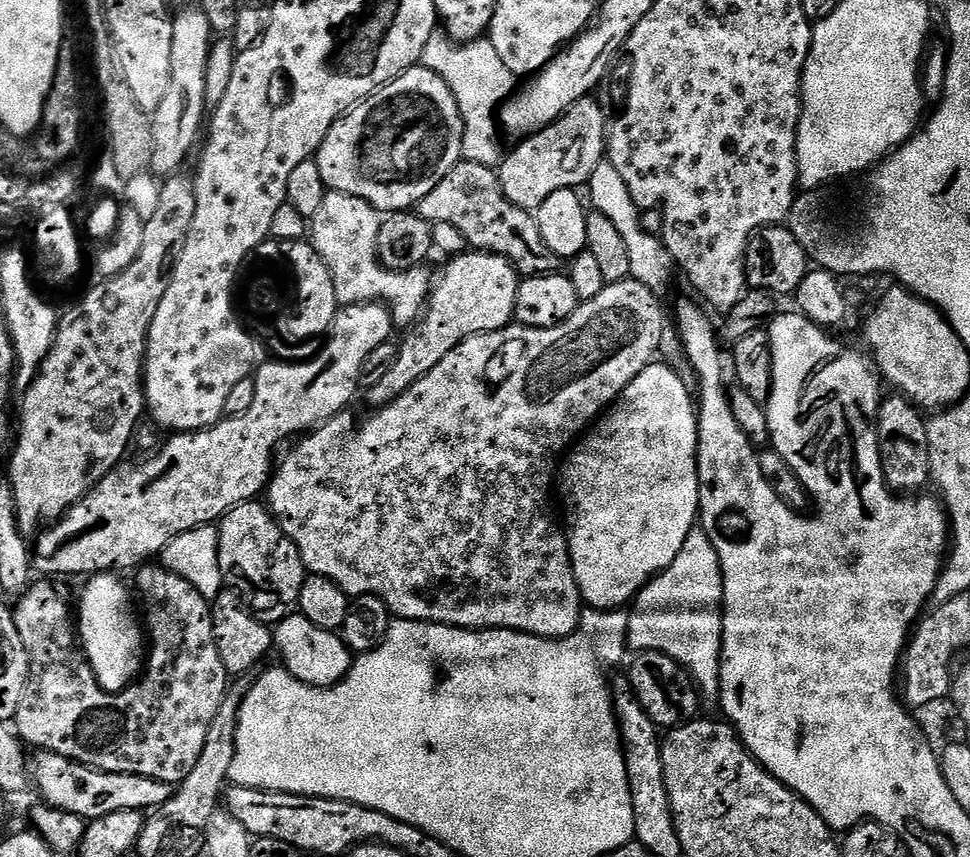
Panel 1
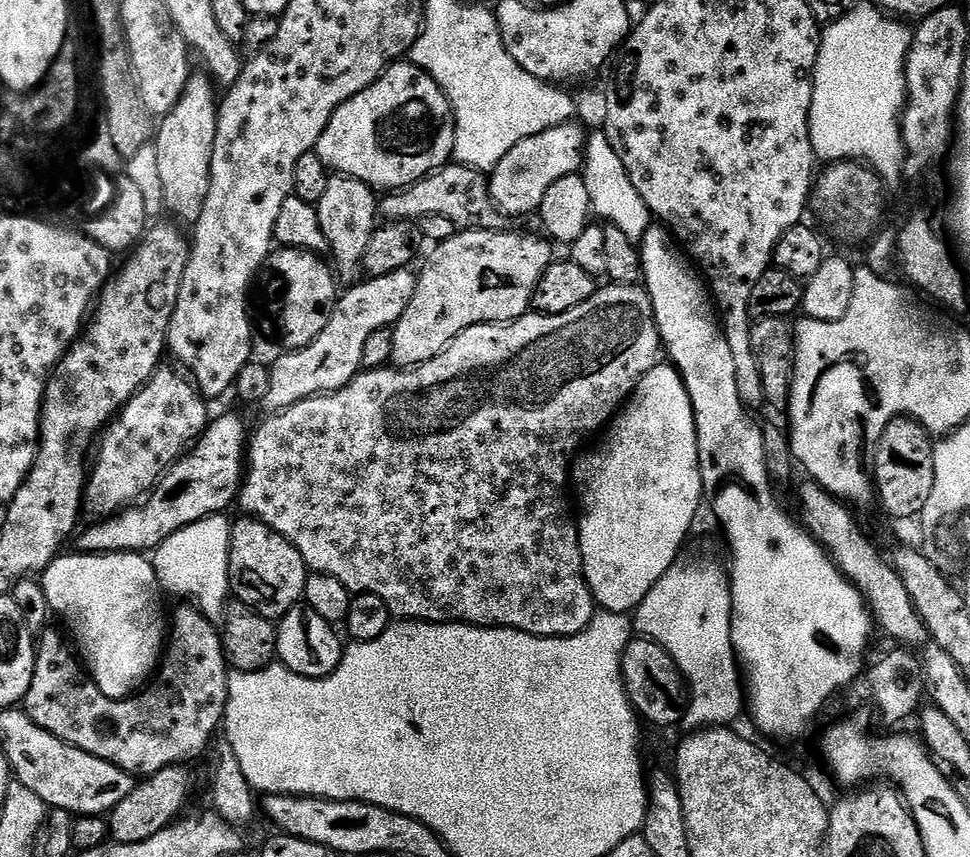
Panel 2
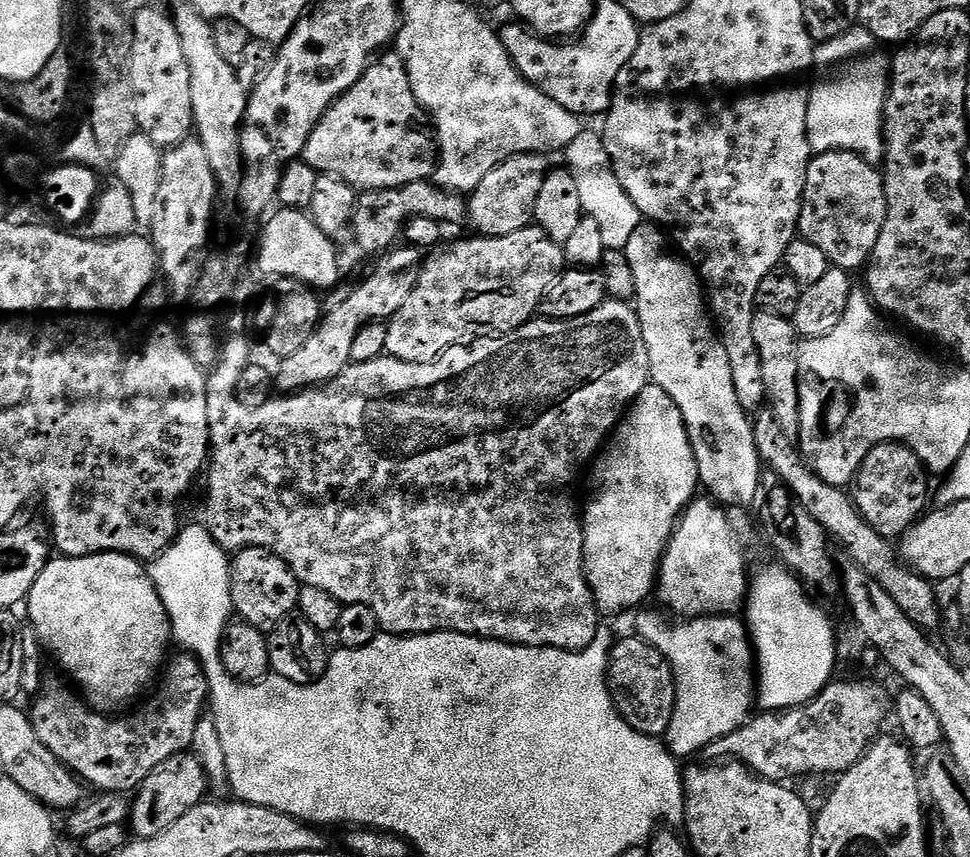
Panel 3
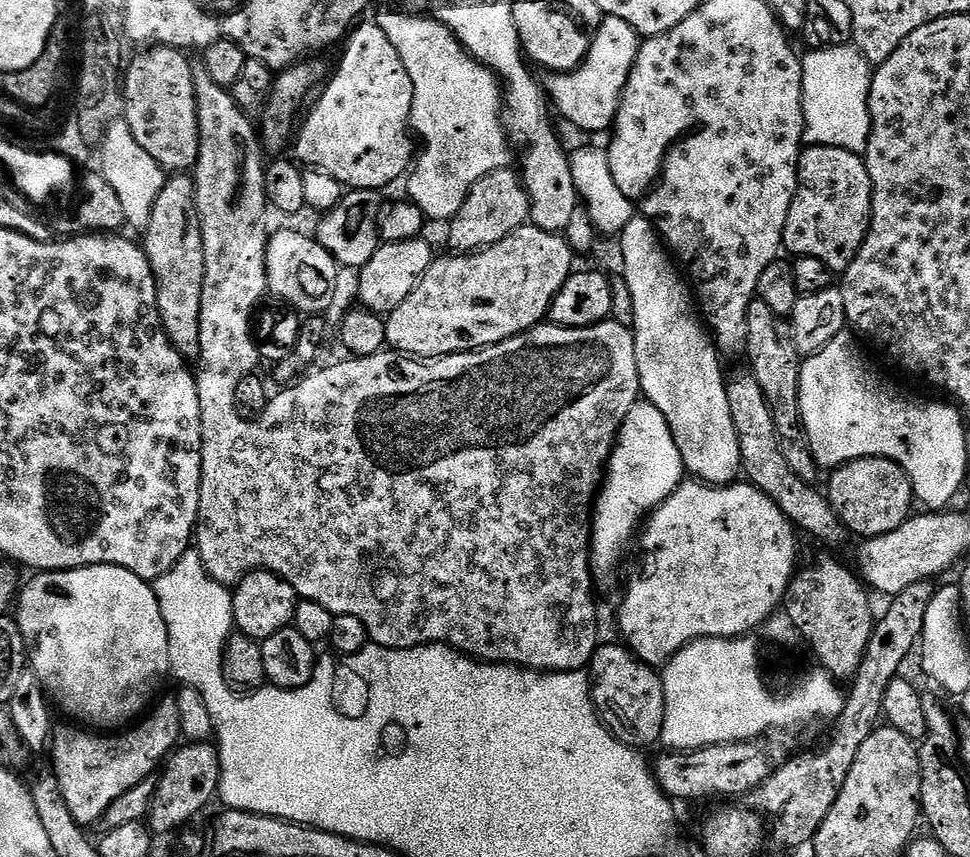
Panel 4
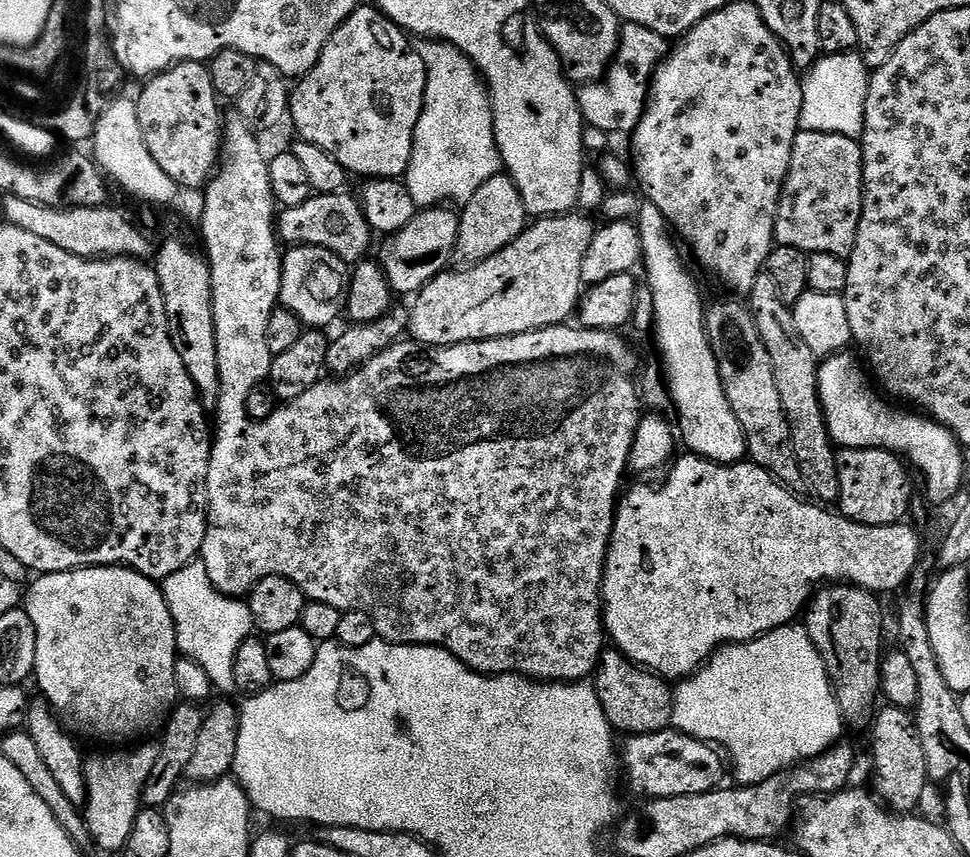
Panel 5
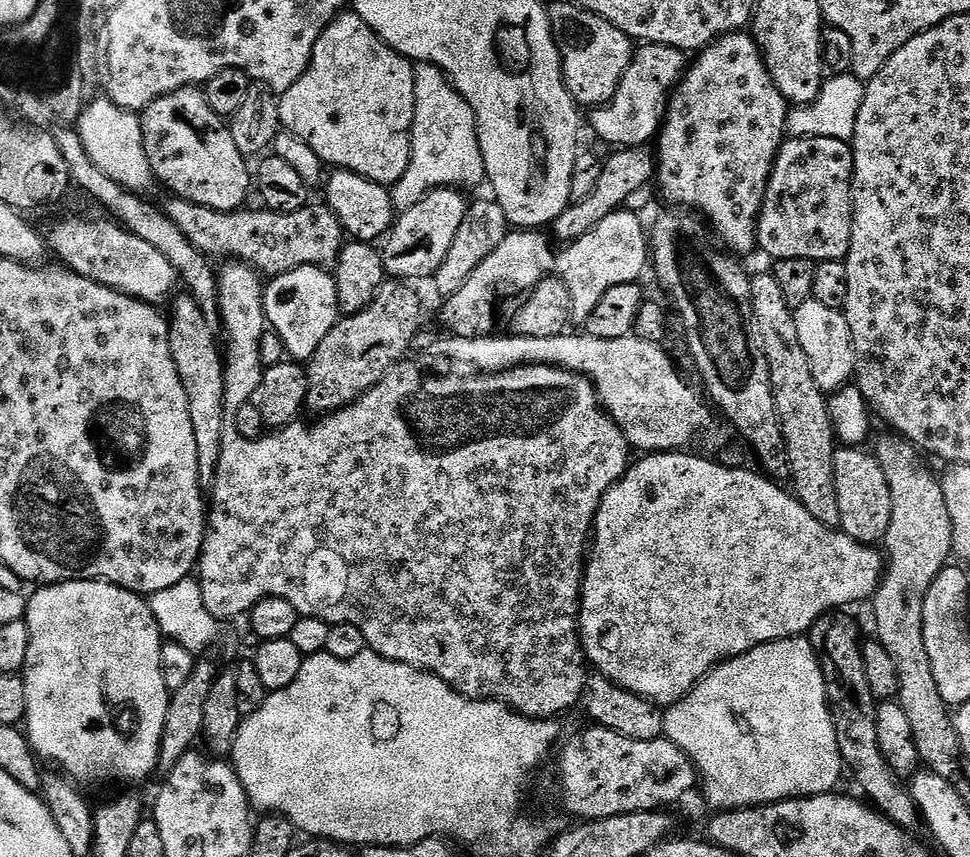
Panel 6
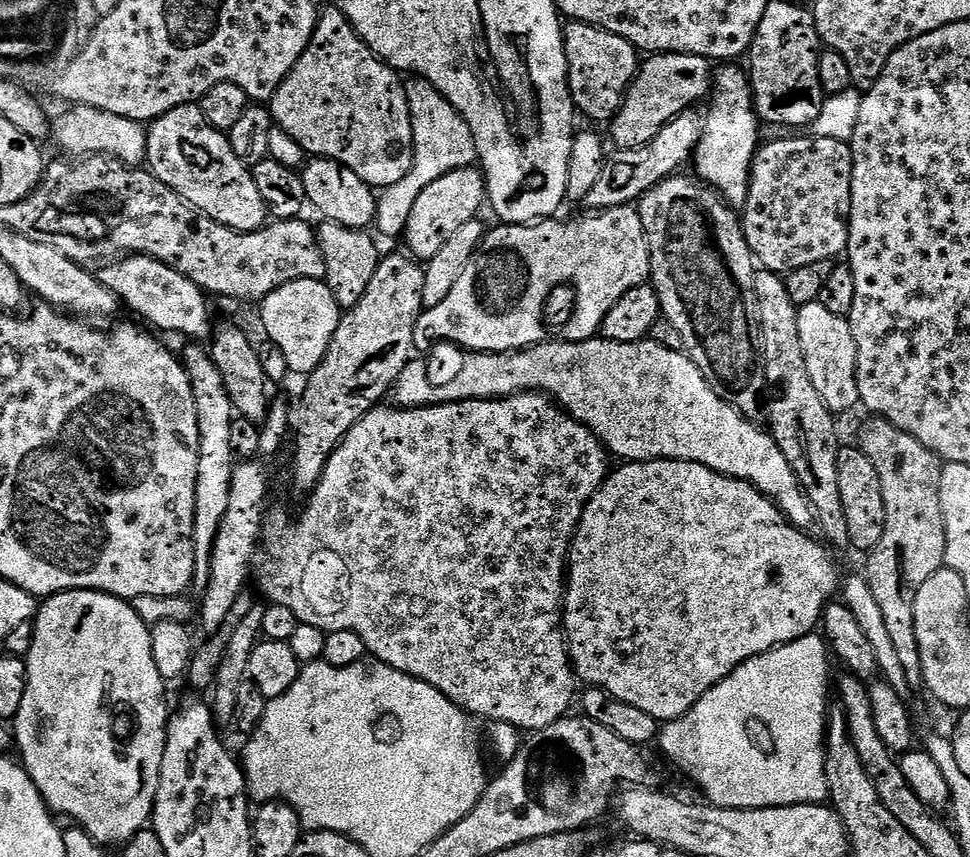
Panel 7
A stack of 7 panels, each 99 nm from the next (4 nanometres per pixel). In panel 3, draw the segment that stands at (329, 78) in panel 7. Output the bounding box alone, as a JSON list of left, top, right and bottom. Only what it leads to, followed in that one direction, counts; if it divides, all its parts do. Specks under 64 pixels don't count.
[302,54,438,190]

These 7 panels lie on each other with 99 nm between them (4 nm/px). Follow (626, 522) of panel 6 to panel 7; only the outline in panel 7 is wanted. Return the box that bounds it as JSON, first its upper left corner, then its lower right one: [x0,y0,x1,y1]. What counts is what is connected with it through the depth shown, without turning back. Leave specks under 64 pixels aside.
[562,460,842,722]

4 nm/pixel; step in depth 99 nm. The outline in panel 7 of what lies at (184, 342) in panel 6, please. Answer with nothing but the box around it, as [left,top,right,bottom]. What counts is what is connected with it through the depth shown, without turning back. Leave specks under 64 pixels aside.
[182,342,237,590]

